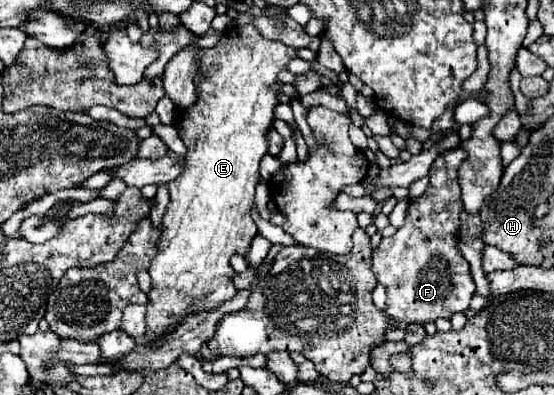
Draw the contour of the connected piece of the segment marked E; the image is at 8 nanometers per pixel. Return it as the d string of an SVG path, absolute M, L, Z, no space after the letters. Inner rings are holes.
M249 23L249 25L243 25L239 27L239 31L225 31L221 41L213 47L213 49L199 49L197 51L197 67L199 67L199 73L197 73L197 79L195 79L195 87L197 87L197 103L195 107L191 107L189 111L185 111L179 119L179 137L183 139L183 143L187 145L187 155L185 155L185 175L181 175L181 179L173 179L173 183L167 185L169 189L169 195L171 195L171 201L165 209L165 215L163 215L163 223L161 223L161 243L159 243L159 253L155 255L155 259L151 261L151 267L149 267L149 275L151 275L151 291L147 293L149 297L149 305L147 305L147 331L145 331L145 337L149 341L151 347L159 347L165 343L165 335L169 329L177 327L183 317L187 317L189 313L195 313L195 311L209 311L209 309L215 309L219 307L221 303L229 301L237 289L233 287L233 269L229 265L229 259L231 255L241 255L245 257L249 253L249 247L251 247L251 239L257 235L257 225L251 221L249 217L249 209L253 205L253 199L255 199L255 185L259 181L259 161L261 157L267 153L267 131L273 123L273 109L277 105L277 93L273 89L269 89L271 83L277 83L277 73L283 71L287 67L287 61L295 57L295 49L293 47L287 47L283 43L275 43L275 41L267 41L263 37L259 37L259 31Z

